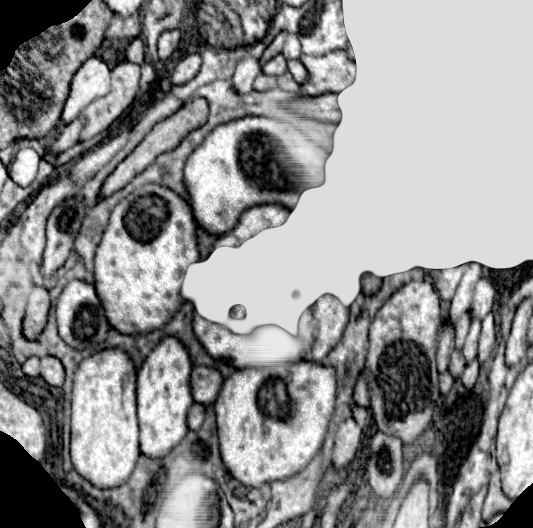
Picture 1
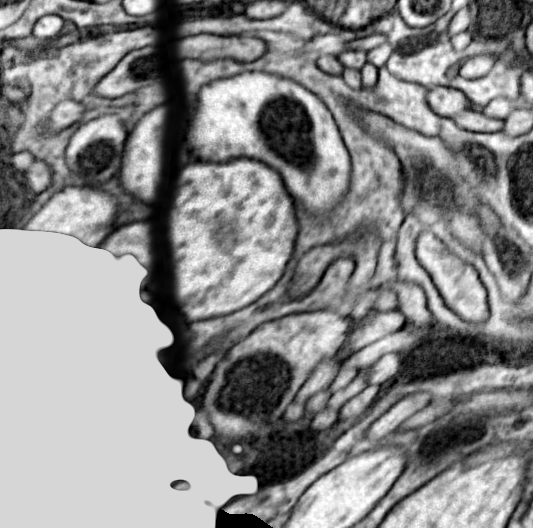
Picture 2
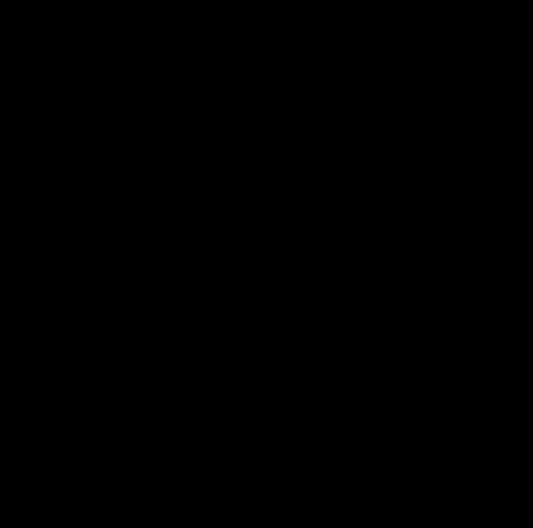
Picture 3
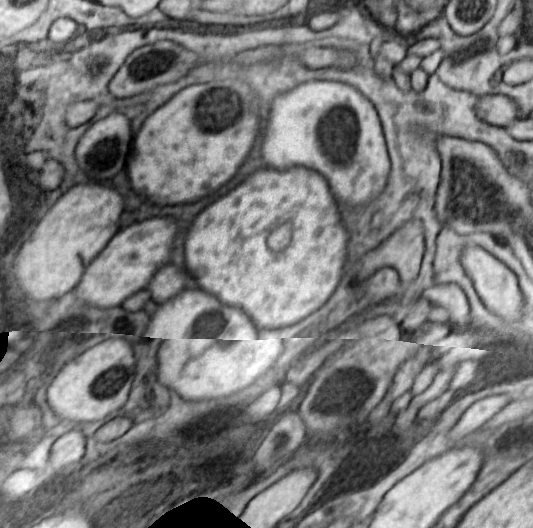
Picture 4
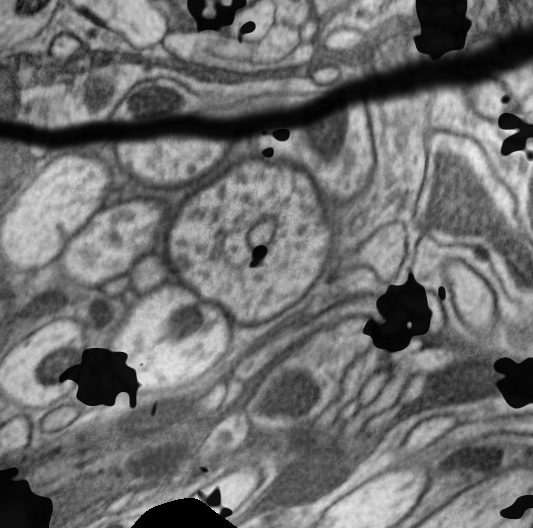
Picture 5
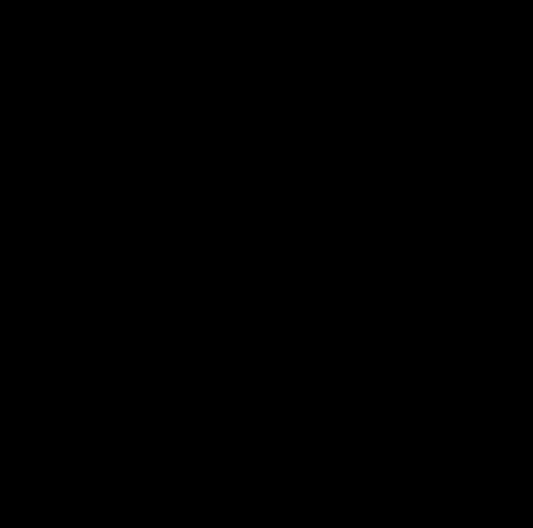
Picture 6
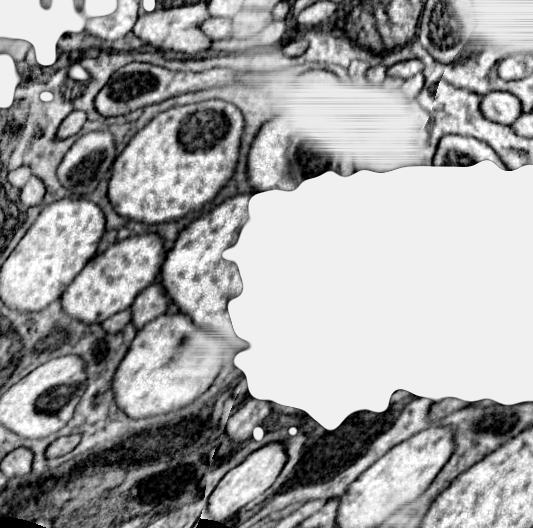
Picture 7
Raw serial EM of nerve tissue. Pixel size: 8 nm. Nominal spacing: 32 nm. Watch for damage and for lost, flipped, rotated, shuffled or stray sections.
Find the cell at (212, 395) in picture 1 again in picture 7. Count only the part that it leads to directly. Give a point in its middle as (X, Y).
(152, 304)

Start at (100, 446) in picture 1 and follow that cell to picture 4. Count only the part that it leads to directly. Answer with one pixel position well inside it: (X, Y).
(86, 219)

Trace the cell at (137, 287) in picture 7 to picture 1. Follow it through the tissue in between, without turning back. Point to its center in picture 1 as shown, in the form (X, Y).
(165, 395)

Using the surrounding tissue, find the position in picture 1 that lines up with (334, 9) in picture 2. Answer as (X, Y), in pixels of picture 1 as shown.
(233, 34)

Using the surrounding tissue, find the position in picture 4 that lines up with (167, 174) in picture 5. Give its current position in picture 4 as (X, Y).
(183, 191)

